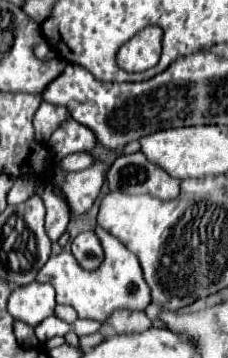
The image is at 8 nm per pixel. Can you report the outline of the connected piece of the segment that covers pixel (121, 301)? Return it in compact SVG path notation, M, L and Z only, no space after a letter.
M99 225L95 227L95 235L99 237L105 251L101 267L97 267L95 271L85 271L71 253L51 255L51 259L37 275L37 281L51 283L57 291L57 303L73 307L81 319L95 319L103 323L105 317L109 317L109 313L113 313L115 309L143 311L151 303L151 291L143 279L137 255L131 253L117 237L109 235L109 231Z

